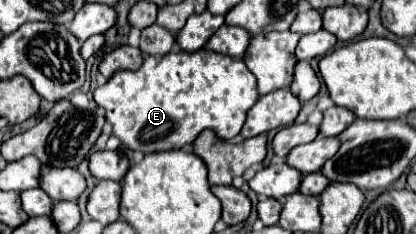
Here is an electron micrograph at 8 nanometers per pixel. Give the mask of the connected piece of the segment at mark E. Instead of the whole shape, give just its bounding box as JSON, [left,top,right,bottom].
[93,49,259,153]

